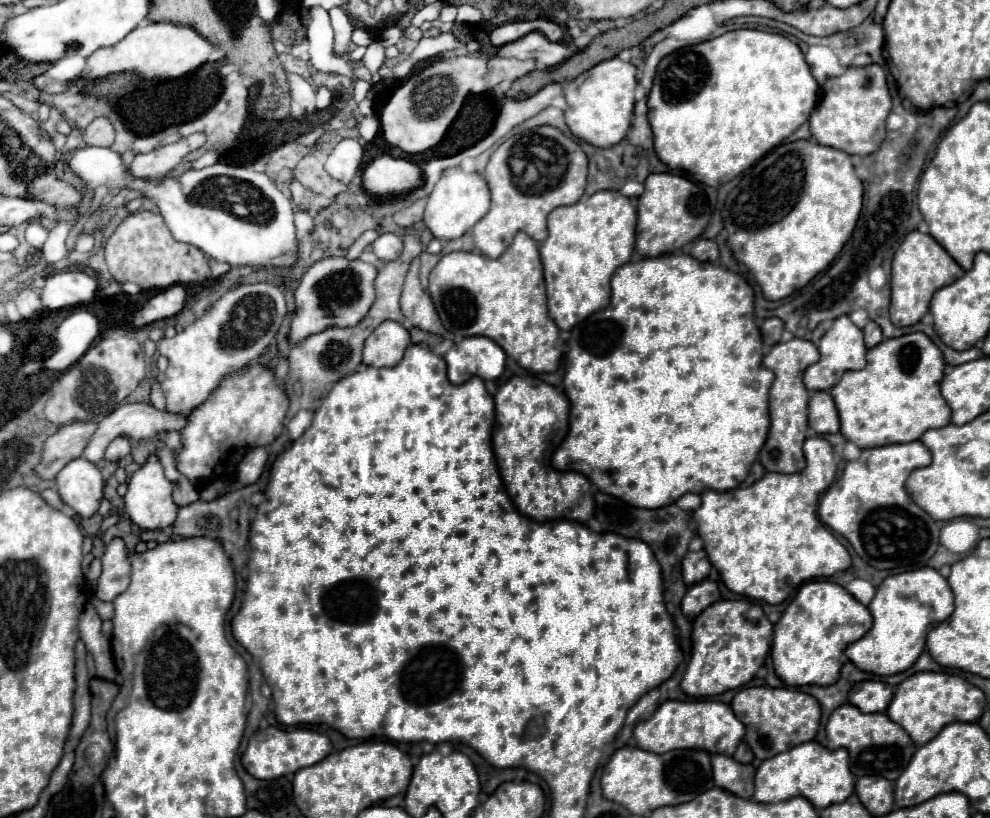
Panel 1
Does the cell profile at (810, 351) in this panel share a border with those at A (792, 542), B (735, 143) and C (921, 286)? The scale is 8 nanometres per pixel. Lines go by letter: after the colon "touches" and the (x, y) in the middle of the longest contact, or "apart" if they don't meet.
A: touches (797, 471)
B: apart
C: apart

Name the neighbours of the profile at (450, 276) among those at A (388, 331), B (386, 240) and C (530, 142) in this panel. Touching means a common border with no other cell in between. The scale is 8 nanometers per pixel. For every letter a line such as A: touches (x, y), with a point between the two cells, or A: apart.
A: apart
B: apart
C: touches (510, 244)

